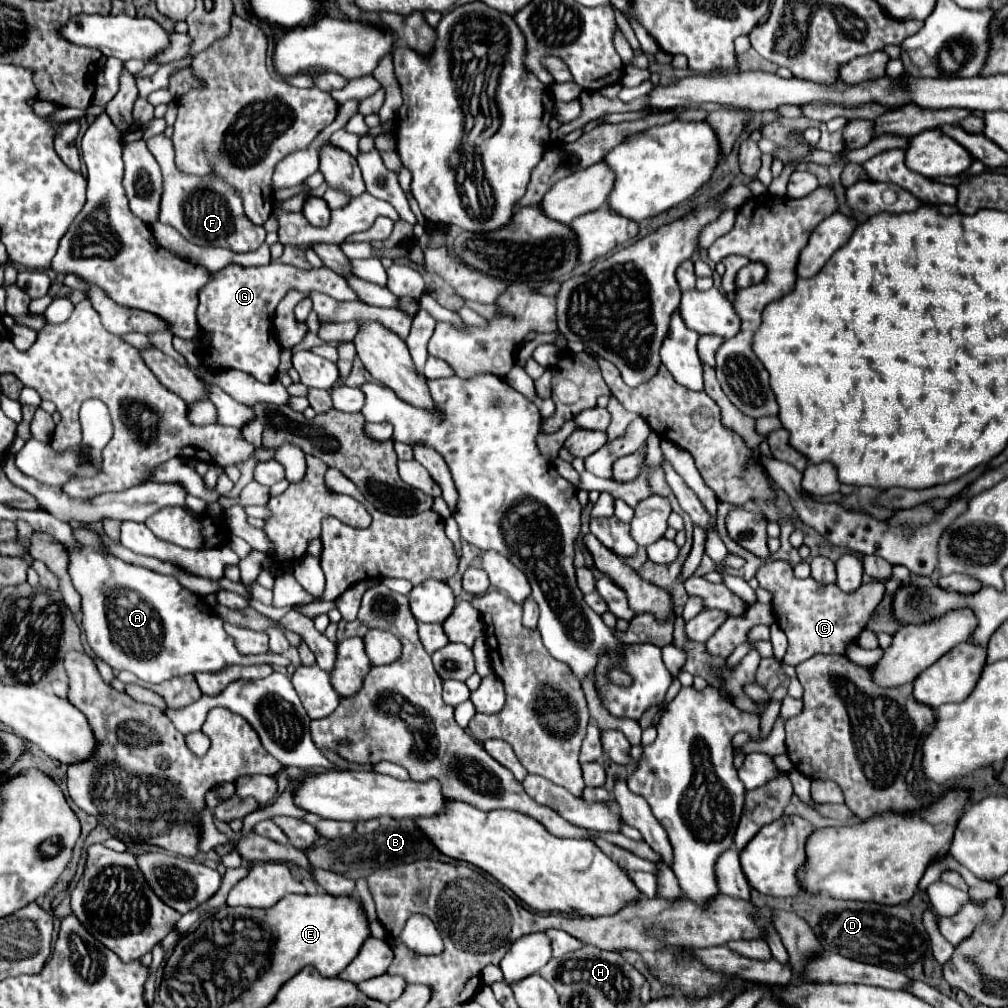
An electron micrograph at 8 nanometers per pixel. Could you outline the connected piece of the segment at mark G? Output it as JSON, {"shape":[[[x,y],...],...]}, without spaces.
{"shape":[[[270,262],[268,266],[256,268],[228,264],[214,272],[214,282],[208,282],[198,294],[198,324],[204,332],[214,334],[212,344],[204,348],[204,366],[234,368],[252,374],[260,382],[272,382],[276,378],[282,352],[274,334],[274,312],[278,302],[290,290],[298,290],[304,296],[310,296],[310,292],[322,292],[334,300],[358,300],[358,294],[350,288],[350,284],[326,266],[304,270],[284,262]]]}

